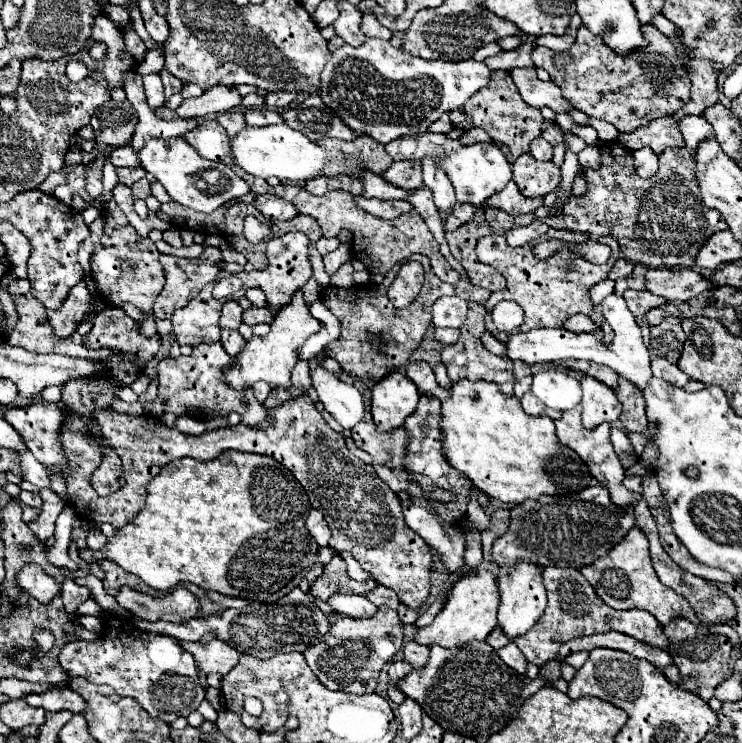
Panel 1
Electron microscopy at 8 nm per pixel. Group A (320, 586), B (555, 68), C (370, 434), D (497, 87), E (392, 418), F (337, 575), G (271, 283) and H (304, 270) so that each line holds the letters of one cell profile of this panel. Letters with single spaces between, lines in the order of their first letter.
A F
B
C
D
E
G H

